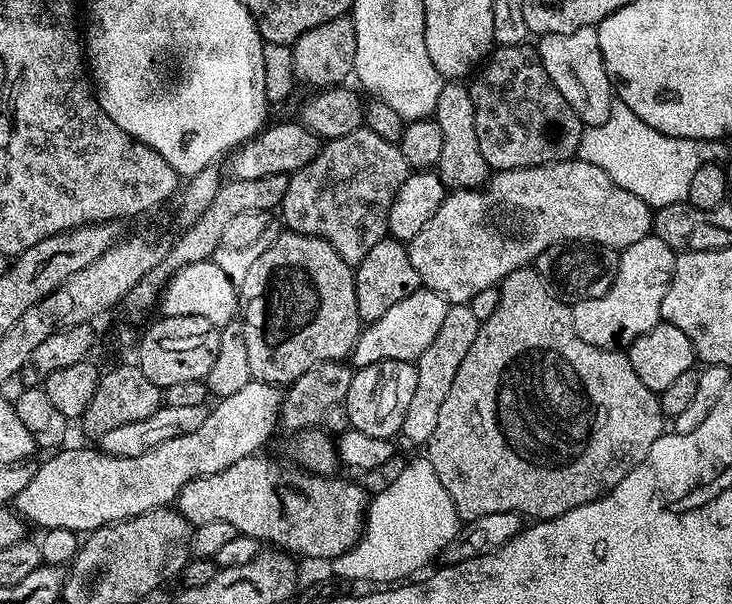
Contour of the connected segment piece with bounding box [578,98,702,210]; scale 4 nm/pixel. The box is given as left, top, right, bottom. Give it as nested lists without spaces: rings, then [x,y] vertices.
[[[616,98],[610,106],[610,118],[602,122],[602,126],[585,127],[580,139],[578,156],[579,159],[590,162],[590,166],[606,170],[606,174],[610,174],[610,178],[615,184],[622,186],[622,190],[642,198],[642,202],[646,202],[649,208],[655,210],[687,201],[690,182],[694,179],[694,170],[698,170],[698,166],[702,163],[700,148],[701,145],[697,141],[664,136],[658,130],[646,126],[646,122],[642,122],[642,118],[638,118],[638,114],[630,110],[630,106],[626,106]]]

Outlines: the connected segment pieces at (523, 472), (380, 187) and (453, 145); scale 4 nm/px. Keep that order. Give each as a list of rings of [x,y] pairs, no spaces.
[[[525,266],[514,270],[498,286],[498,310],[490,314],[480,325],[478,338],[470,346],[466,358],[462,358],[462,366],[458,366],[458,374],[454,374],[454,383],[450,385],[450,394],[446,394],[446,402],[442,402],[442,411],[438,414],[438,426],[434,426],[434,434],[426,445],[426,459],[434,466],[434,474],[438,474],[438,482],[446,486],[450,498],[456,507],[461,521],[482,518],[482,514],[502,514],[503,512],[519,512],[521,517],[532,516],[533,521],[549,520],[555,516],[566,514],[566,510],[574,510],[578,506],[586,506],[586,502],[594,502],[599,496],[605,496],[634,466],[638,466],[650,454],[650,446],[665,435],[666,417],[660,409],[660,397],[651,392],[642,378],[634,374],[634,366],[630,366],[627,355],[623,351],[611,348],[590,346],[590,342],[582,342],[574,330],[571,311],[566,310],[565,301],[552,291],[551,284],[543,280],[535,267]]]
[[[361,126],[342,138],[327,141],[316,153],[316,157],[302,170],[288,176],[286,198],[282,198],[278,209],[284,215],[283,227],[290,232],[317,236],[338,252],[340,257],[350,265],[358,265],[380,240],[385,239],[388,231],[388,211],[392,205],[398,186],[408,177],[410,169],[406,158],[402,158],[399,143],[378,138],[367,126]]]
[[[444,82],[438,94],[434,119],[442,126],[442,158],[438,165],[440,180],[448,190],[471,190],[489,179],[490,169],[478,146],[474,126],[474,102],[469,85],[464,82]]]

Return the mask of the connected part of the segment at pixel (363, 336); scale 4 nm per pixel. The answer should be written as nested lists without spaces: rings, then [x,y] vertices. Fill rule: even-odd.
[[[423,286],[417,288],[406,298],[402,298],[402,302],[390,306],[390,310],[382,314],[382,318],[371,321],[361,331],[350,353],[351,367],[353,369],[365,368],[383,360],[411,360],[413,362],[419,360],[422,350],[426,350],[426,346],[430,346],[430,342],[434,342],[435,336],[438,335],[438,329],[446,319],[449,307],[449,301],[437,292],[432,292]]]

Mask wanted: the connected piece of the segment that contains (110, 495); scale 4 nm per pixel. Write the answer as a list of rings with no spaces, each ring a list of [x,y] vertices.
[[[252,379],[246,386],[242,386],[242,390],[219,397],[215,401],[216,405],[211,405],[206,422],[202,422],[198,430],[182,434],[182,438],[170,438],[170,442],[162,442],[162,446],[151,448],[146,454],[134,458],[108,456],[95,447],[61,447],[49,455],[52,457],[44,465],[41,463],[37,467],[34,478],[30,478],[30,486],[26,486],[26,490],[16,496],[15,511],[29,525],[37,524],[40,530],[65,528],[77,534],[87,534],[107,524],[171,505],[186,482],[206,474],[218,474],[218,470],[226,470],[226,466],[234,466],[234,462],[242,462],[242,458],[257,455],[263,449],[260,447],[271,438],[272,431],[275,428],[277,430],[280,424],[281,397],[282,392],[277,385]]]

